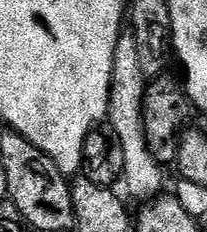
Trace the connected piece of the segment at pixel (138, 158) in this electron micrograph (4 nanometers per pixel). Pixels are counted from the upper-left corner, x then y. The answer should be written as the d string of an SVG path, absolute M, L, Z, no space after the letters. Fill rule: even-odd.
M123 32L116 46L116 60L112 62L112 88L110 89L110 112L108 124L120 136L120 152L124 152L122 178L126 182L125 193L134 198L149 200L157 198L167 189L163 163L157 162L148 148L144 128L144 96L148 79L140 68L140 52L133 33Z

